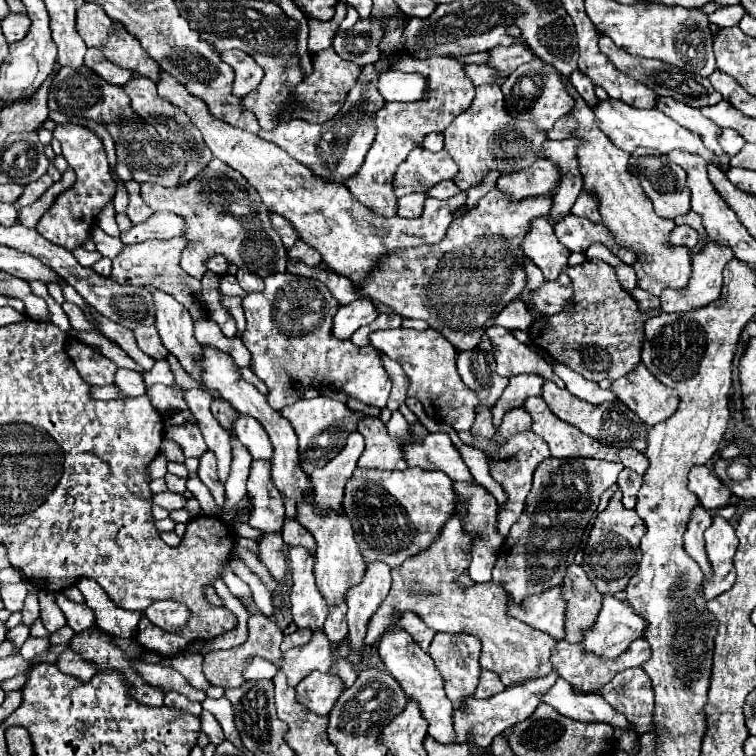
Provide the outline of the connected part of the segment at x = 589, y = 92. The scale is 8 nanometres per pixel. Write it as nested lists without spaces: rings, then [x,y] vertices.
[[[575,69],[571,73],[571,83],[573,87],[577,89],[577,93],[585,99],[585,103],[591,107],[591,105],[597,105],[597,97],[593,93],[593,81],[589,81],[589,77],[585,77],[579,69]]]

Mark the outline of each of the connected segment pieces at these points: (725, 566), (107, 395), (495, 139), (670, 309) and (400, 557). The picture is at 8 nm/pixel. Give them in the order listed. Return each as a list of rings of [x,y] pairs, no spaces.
[[[717,515],[713,525],[705,531],[705,547],[715,575],[711,579],[703,579],[703,593],[705,599],[713,599],[729,591],[735,581],[733,553],[737,551],[737,535],[733,525]]]
[[[115,383],[107,385],[107,387],[93,387],[91,393],[95,399],[123,399],[125,397]]]
[[[499,85],[477,87],[477,95],[469,111],[461,113],[445,131],[445,149],[459,167],[455,183],[463,191],[481,185],[485,175],[493,169],[501,173],[513,173],[525,165],[533,165],[533,161],[543,159],[541,149],[545,141],[547,135],[541,133],[541,129],[535,129],[529,119],[517,119],[505,109],[505,95],[501,93]]]
[[[705,239],[703,249],[693,255],[693,275],[687,289],[665,289],[659,297],[661,309],[667,313],[683,313],[715,301],[721,295],[723,267],[731,259],[733,253],[725,245],[713,245],[713,241]]]
[[[407,467],[405,471],[355,469],[345,485],[343,507],[351,519],[357,545],[367,563],[383,561],[391,567],[429,549],[441,535],[445,521],[457,507],[453,481],[441,471],[423,471]]]

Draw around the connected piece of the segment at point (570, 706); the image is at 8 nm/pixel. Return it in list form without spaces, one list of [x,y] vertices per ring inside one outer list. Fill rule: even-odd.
[[[557,679],[553,689],[543,695],[555,711],[577,721],[605,721],[613,729],[629,729],[629,721],[617,713],[601,695],[575,695],[565,679]]]

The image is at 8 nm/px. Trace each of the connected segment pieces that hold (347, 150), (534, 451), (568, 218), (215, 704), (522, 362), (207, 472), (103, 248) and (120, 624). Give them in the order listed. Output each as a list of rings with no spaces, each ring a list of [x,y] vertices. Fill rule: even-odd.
[[[381,57],[377,63],[365,65],[361,69],[361,77],[359,77],[357,85],[349,91],[345,105],[341,107],[337,117],[333,117],[331,121],[327,121],[323,125],[313,125],[303,119],[293,119],[293,121],[281,123],[273,131],[261,131],[259,137],[285,149],[291,157],[295,157],[305,167],[313,169],[313,173],[317,173],[319,177],[325,177],[327,181],[341,181],[343,183],[345,177],[353,177],[353,173],[357,173],[357,169],[361,169],[365,153],[369,151],[369,145],[375,139],[373,117],[385,103],[383,97],[375,89],[375,81],[377,81],[375,69],[377,67],[389,69],[387,59]]]
[[[527,431],[525,435],[515,435],[515,437],[509,437],[509,441],[505,443],[505,447],[501,447],[499,451],[495,451],[493,455],[487,455],[489,459],[489,467],[491,467],[491,475],[497,483],[503,485],[503,489],[507,491],[507,505],[505,509],[499,511],[499,517],[497,517],[497,529],[501,533],[501,537],[507,537],[509,535],[509,529],[511,525],[519,519],[523,507],[525,507],[525,497],[531,489],[531,477],[533,477],[533,471],[535,467],[547,459],[551,453],[549,453],[549,447],[545,445],[545,441],[541,441],[541,437],[537,437],[537,433],[533,431]]]
[[[573,213],[561,217],[561,221],[549,221],[553,229],[559,233],[559,241],[571,252],[585,253],[591,243],[603,243],[613,253],[619,255],[621,261],[633,265],[635,255],[627,253],[625,247],[620,247],[614,240],[613,233],[605,229],[601,223],[593,223],[587,217],[577,217]]]
[[[221,697],[221,699],[205,699],[203,701],[203,707],[207,709],[207,711],[213,711],[213,715],[217,717],[217,721],[221,723],[221,727],[223,727],[223,731],[225,731],[225,737],[235,745],[235,747],[239,747],[239,749],[245,749],[245,745],[241,743],[241,739],[239,739],[239,731],[235,729],[235,723],[233,723],[233,707],[231,707],[231,703],[225,699],[225,697]]]
[[[493,325],[491,329],[487,329],[487,335],[491,337],[495,361],[497,361],[497,373],[501,377],[513,377],[519,373],[535,373],[563,387],[563,381],[553,373],[551,365],[539,353],[535,353],[529,345],[519,343],[507,329]]]
[[[205,451],[199,459],[199,479],[211,489],[217,505],[223,505],[223,485],[217,483],[217,457],[213,457],[213,451]]]
[[[93,229],[91,231],[91,239],[95,241],[95,245],[97,245],[97,251],[101,253],[101,255],[105,255],[105,257],[109,257],[109,259],[113,259],[117,253],[121,253],[121,249],[125,247],[125,245],[121,245],[121,239],[117,239],[117,237],[109,237],[107,233],[103,233],[101,229]]]
[[[79,579],[77,587],[81,589],[85,603],[89,603],[93,607],[93,611],[97,615],[97,625],[103,631],[109,631],[111,635],[123,637],[123,639],[135,637],[135,629],[141,619],[139,613],[125,611],[125,609],[113,605],[113,601],[105,593],[105,589],[101,589],[101,585],[97,585],[97,581],[93,581],[93,579]]]

